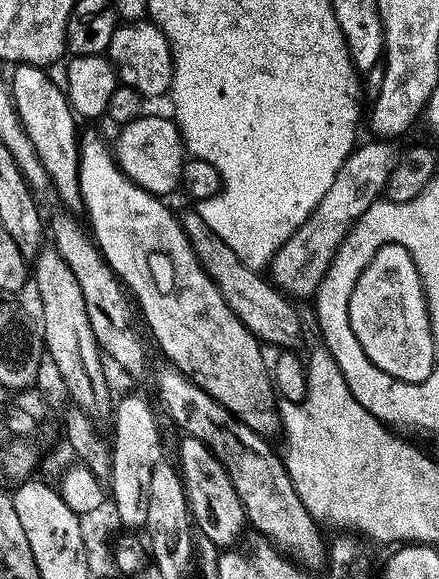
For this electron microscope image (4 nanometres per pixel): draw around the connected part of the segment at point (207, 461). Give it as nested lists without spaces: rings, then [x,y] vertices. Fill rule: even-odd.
[[[183,438],[178,447],[177,466],[180,468],[182,485],[186,490],[186,503],[190,506],[192,523],[195,528],[202,530],[202,535],[210,543],[215,543],[218,549],[229,549],[243,538],[247,530],[248,520],[246,510],[240,501],[240,493],[236,493],[236,485],[232,485],[232,477],[220,465],[208,445],[204,441]]]

